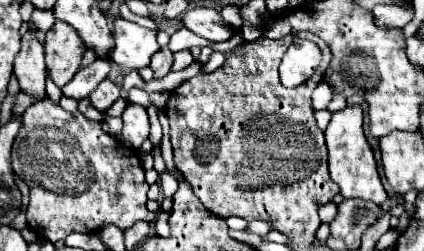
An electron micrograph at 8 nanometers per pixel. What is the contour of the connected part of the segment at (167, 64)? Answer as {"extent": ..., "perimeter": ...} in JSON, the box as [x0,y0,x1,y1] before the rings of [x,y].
{"extent":[150,46,174,78],"perimeter":[[[164,46],[164,48],[160,48],[160,50],[158,50],[158,54],[154,54],[154,56],[152,56],[150,68],[154,70],[154,76],[156,76],[156,78],[162,78],[162,76],[166,76],[166,74],[170,72],[172,62],[174,62],[172,52],[170,52],[170,48],[168,48],[168,46]]]}

